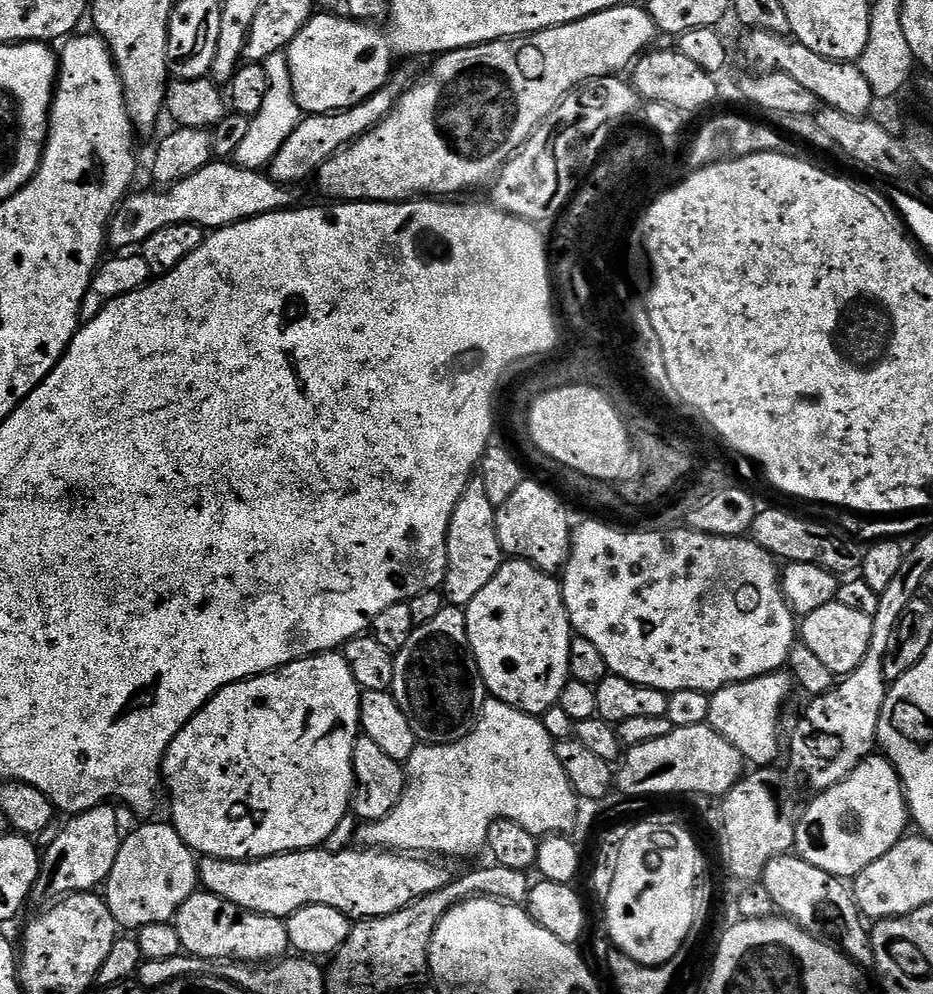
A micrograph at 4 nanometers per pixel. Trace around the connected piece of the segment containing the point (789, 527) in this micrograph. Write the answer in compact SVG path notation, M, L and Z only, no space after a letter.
M761 507L752 523L750 536L781 561L817 564L837 574L859 573L864 561L864 548L858 543L855 535L847 536L842 529L835 528L832 524L823 524L820 520L807 520L806 517L795 516L784 508Z

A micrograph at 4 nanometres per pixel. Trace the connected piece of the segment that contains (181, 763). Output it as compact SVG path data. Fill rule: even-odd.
M339 651L321 652L319 656L308 656L305 660L296 660L293 664L288 664L284 668L278 668L274 672L266 672L263 676L252 676L248 680L240 680L237 684L228 684L221 692L215 692L209 700L204 703L194 714L194 718L190 718L190 722L186 722L186 726L182 726L182 730L170 742L170 746L164 755L162 765L162 784L172 795L172 817L170 823L175 828L177 834L182 838L182 842L186 842L186 846L191 848L193 852L201 857L213 856L214 858L222 858L223 860L261 860L267 856L277 856L283 852L301 852L307 848L319 848L327 845L328 839L336 832L336 827L344 820L344 815L349 815L350 805L352 803L352 794L356 786L354 778L354 742L362 733L360 731L360 698L362 689L358 686L358 682L354 678L354 674L350 674L350 666L344 661L343 655Z

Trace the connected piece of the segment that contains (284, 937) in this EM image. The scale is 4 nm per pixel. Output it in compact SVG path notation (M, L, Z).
M197 890L193 896L186 898L186 902L182 902L174 923L181 949L205 962L243 960L259 964L281 959L290 948L288 925L281 917L239 908L234 906L234 902L226 902L226 898L218 898L203 890Z

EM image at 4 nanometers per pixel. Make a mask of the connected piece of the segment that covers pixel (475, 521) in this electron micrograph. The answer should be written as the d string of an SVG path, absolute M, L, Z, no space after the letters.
M478 478L468 481L468 489L458 498L458 506L454 506L450 526L446 534L446 574L442 591L445 601L452 606L466 606L474 602L474 597L490 583L490 578L498 574L498 570L503 566L506 559L502 546L498 542L498 530L496 529L496 510L490 502L490 497L486 494L486 486Z

